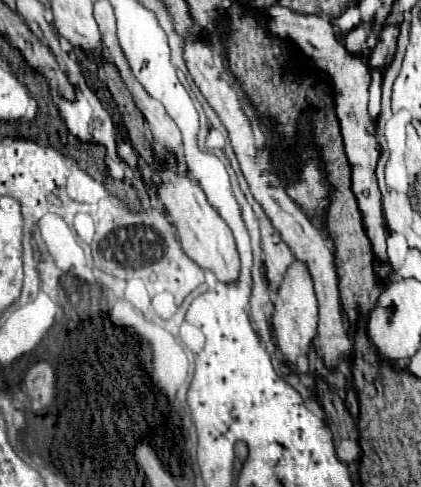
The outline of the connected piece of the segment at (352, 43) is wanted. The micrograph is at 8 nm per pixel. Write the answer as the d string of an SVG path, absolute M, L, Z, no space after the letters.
M360 24L360 26L356 26L352 32L346 34L344 44L346 44L346 48L350 48L350 52L358 52L358 54L360 54L360 44L364 42L366 36L368 36L368 30Z

